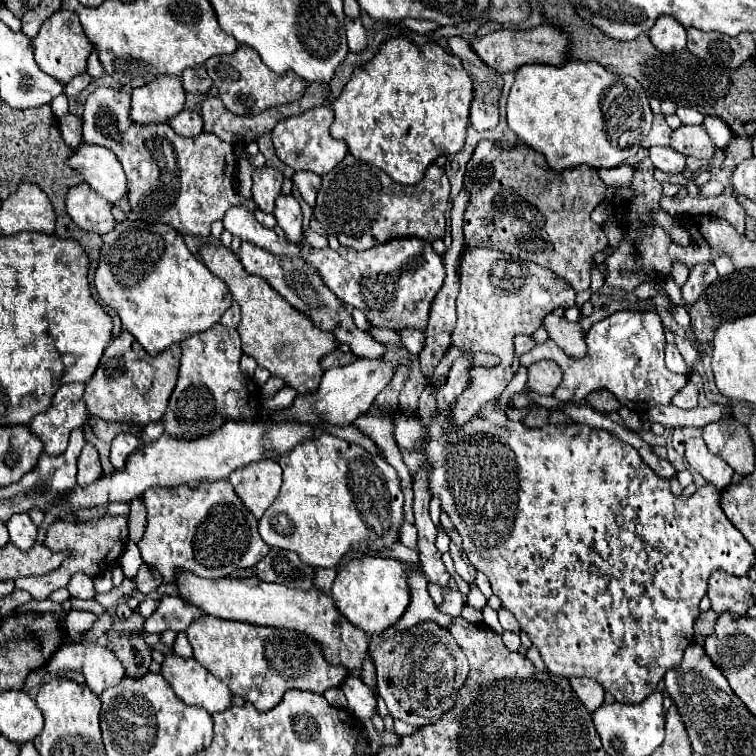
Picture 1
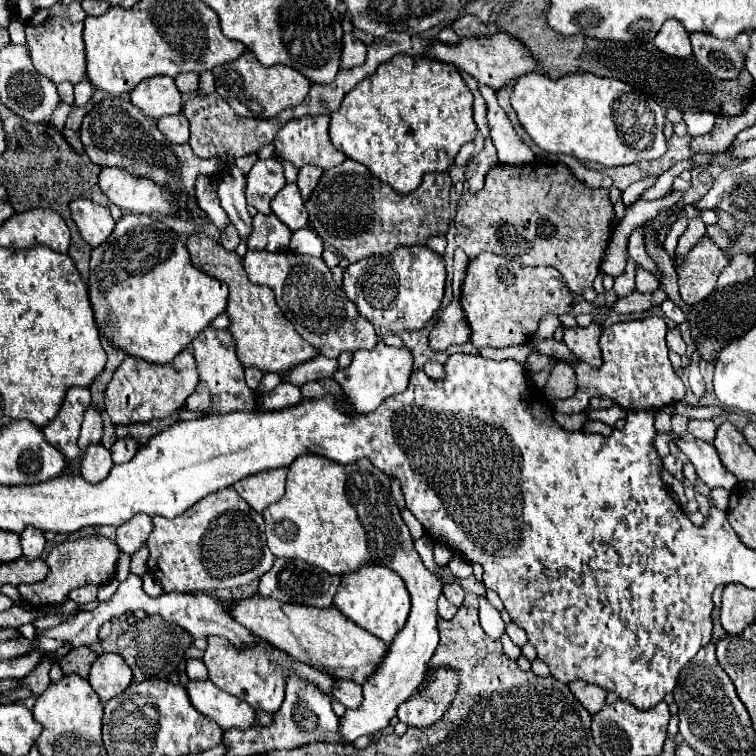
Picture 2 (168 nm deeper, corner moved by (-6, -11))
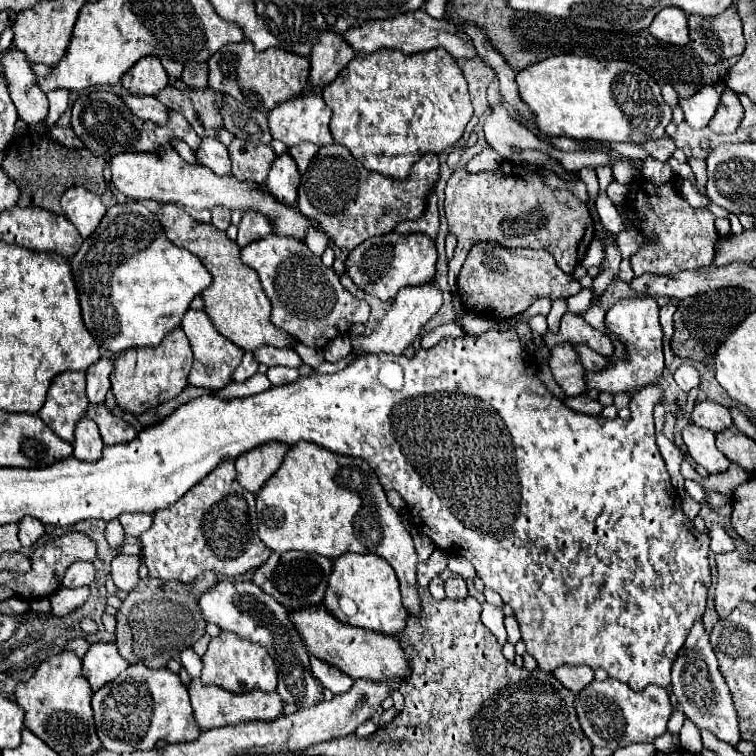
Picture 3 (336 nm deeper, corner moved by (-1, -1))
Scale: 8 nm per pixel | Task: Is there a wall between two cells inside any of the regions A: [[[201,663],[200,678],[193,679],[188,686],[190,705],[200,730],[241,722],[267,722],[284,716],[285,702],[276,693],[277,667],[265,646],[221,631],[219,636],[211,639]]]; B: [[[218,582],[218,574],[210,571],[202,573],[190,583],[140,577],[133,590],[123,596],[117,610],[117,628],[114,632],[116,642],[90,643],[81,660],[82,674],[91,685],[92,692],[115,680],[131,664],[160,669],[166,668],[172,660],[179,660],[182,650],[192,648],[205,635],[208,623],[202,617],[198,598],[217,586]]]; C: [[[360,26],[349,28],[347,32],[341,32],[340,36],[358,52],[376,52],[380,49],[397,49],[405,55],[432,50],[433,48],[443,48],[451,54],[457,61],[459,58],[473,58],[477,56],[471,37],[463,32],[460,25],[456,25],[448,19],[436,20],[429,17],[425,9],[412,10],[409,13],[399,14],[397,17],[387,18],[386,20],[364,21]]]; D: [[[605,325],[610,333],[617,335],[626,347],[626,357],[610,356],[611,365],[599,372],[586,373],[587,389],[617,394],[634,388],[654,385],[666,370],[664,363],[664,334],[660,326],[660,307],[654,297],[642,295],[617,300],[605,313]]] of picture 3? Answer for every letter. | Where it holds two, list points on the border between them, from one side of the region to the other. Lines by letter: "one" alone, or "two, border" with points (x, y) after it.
A: two, border (200, 678), (205, 685), (217, 685), (232, 693), (244, 693), (256, 688), (275, 691)
B: two, border (114, 643), (118, 653), (130, 664)
C: one
D: one

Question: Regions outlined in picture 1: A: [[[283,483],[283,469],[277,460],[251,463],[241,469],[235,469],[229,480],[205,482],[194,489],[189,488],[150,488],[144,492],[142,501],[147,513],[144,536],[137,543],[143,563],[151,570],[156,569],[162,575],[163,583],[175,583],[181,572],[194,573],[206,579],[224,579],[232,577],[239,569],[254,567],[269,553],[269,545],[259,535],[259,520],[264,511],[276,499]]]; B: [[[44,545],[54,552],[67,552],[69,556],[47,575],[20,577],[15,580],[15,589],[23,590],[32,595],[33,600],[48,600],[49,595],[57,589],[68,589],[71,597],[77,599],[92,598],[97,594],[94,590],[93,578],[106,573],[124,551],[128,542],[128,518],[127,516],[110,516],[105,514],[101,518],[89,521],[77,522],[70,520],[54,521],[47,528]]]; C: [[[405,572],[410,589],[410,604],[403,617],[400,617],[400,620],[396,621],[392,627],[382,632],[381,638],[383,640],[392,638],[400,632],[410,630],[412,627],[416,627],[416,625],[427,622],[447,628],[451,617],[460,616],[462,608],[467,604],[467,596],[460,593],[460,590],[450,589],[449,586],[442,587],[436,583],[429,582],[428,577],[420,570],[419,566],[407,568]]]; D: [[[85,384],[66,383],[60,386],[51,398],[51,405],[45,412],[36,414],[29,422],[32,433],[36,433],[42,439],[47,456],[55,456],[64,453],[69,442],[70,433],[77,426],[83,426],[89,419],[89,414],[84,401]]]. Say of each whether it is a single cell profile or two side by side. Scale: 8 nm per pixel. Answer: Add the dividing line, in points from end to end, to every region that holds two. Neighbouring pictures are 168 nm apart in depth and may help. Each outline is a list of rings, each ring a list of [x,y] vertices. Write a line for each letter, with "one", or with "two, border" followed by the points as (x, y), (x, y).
A: two, border (229, 480), (231, 487), (241, 502), (259, 519)
B: two, border (93, 577), (84, 572), (76, 572), (67, 582), (67, 586)
C: two, border (429, 582), (427, 584), (427, 591), (432, 597), (433, 603), (450, 618)
D: one

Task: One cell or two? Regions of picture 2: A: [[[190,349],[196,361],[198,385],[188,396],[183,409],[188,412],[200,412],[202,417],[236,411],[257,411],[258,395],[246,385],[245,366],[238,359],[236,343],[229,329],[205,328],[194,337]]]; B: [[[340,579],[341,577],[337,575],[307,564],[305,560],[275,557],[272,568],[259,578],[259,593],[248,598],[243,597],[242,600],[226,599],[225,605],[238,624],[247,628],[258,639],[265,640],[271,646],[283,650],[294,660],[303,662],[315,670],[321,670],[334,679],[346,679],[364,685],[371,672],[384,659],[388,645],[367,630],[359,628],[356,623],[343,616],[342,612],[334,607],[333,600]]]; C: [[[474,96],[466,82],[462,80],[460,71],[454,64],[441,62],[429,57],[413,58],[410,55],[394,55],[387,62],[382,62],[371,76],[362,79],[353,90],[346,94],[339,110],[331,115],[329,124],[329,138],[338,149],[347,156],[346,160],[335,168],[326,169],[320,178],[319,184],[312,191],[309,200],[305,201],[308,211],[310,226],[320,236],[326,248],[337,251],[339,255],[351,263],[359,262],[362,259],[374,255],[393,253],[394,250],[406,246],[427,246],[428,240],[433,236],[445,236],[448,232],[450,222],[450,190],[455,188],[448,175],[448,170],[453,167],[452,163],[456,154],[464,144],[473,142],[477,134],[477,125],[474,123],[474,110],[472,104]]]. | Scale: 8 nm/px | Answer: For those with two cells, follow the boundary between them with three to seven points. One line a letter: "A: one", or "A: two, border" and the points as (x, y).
A: one
B: two, border (259, 593), (264, 596), (274, 597), (279, 601), (315, 607), (328, 607), (332, 605)
C: two, border (347, 158), (359, 161), (374, 175), (404, 194), (417, 187), (428, 172), (447, 171)

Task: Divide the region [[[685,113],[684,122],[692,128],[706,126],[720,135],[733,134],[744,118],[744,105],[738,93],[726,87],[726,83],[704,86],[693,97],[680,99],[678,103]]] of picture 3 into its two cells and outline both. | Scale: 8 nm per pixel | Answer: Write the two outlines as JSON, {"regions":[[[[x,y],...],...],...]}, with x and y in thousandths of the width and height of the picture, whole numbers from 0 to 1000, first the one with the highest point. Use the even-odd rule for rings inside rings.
{"regions":[[[[948,110],[948,112],[931,114],[931,118],[925,118],[917,124],[917,128],[899,131],[897,138],[906,149],[905,161],[921,171],[937,167],[938,160],[948,147],[959,118],[960,110]]],[[[960,115],[937,168],[942,175],[952,179],[970,177],[975,169],[979,169],[983,156],[984,139],[978,134],[976,123]]]]}

